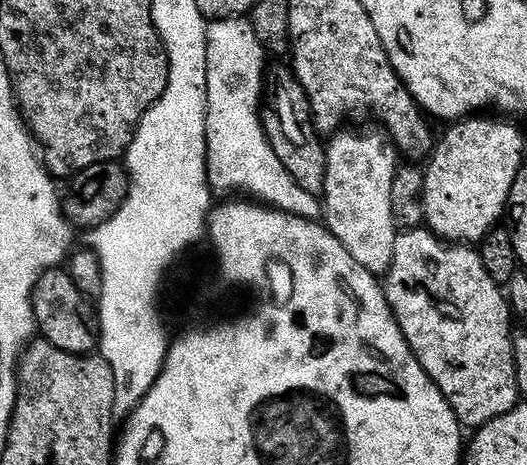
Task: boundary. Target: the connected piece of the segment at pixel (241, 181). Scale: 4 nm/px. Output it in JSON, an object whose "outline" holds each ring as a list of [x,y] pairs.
{"outline":[[[224,17],[218,21],[210,20],[205,27],[207,35],[207,107],[205,108],[205,179],[209,183],[210,190],[217,189],[221,195],[229,195],[232,189],[238,189],[238,194],[248,195],[250,198],[256,199],[258,202],[264,203],[275,209],[282,209],[285,213],[294,213],[297,217],[307,217],[317,219],[322,216],[322,202],[316,196],[309,194],[299,184],[295,183],[295,179],[291,179],[291,175],[287,171],[287,167],[283,167],[283,163],[279,163],[279,159],[275,155],[275,151],[271,151],[271,143],[267,139],[267,135],[261,126],[261,114],[259,106],[263,101],[263,74],[267,68],[267,54],[263,46],[259,43],[259,39],[255,39],[255,31],[251,27],[251,23],[244,17]]]}

